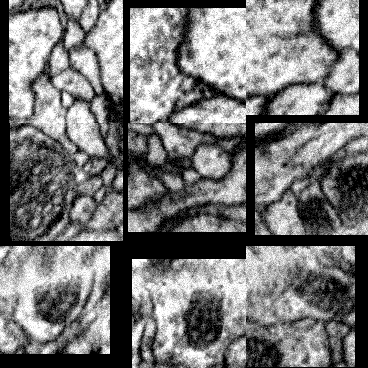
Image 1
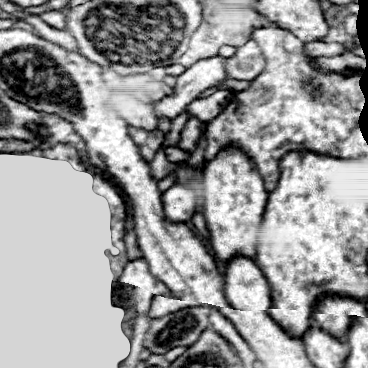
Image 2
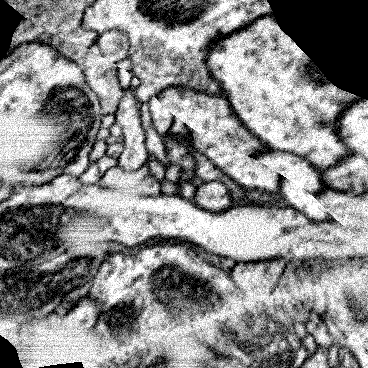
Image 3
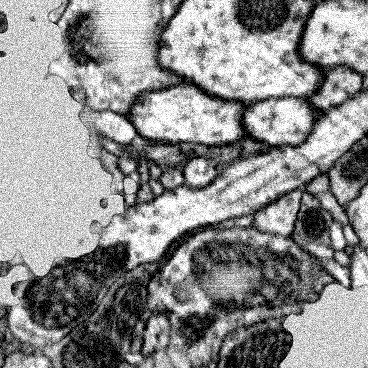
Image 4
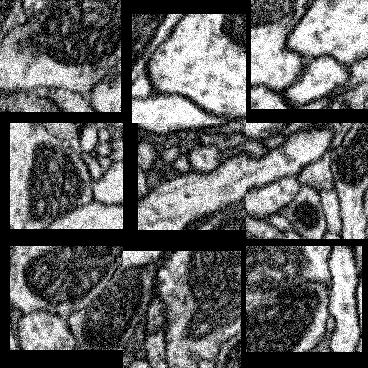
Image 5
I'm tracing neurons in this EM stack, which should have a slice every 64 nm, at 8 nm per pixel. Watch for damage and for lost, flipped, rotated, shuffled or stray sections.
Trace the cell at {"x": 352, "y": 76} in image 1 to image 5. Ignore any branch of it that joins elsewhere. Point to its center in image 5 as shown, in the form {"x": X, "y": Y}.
{"x": 320, "y": 77}

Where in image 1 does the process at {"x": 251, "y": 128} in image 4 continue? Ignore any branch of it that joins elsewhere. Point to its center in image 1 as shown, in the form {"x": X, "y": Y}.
{"x": 300, "y": 105}

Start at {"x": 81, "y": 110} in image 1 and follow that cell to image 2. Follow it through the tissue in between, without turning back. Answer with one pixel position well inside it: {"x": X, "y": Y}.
{"x": 202, "y": 75}

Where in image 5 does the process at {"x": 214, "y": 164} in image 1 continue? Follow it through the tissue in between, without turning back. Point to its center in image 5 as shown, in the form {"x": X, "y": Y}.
{"x": 203, "y": 158}

